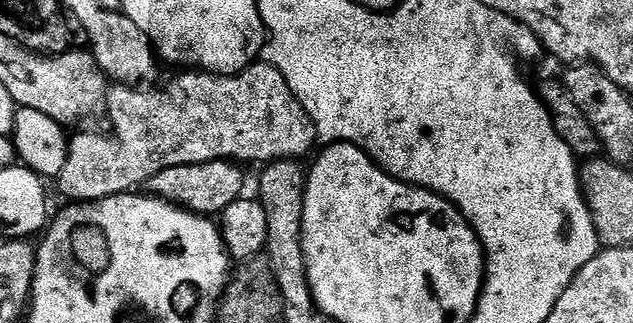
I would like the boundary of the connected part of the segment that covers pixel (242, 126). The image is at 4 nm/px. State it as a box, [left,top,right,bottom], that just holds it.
[58,61,318,203]

